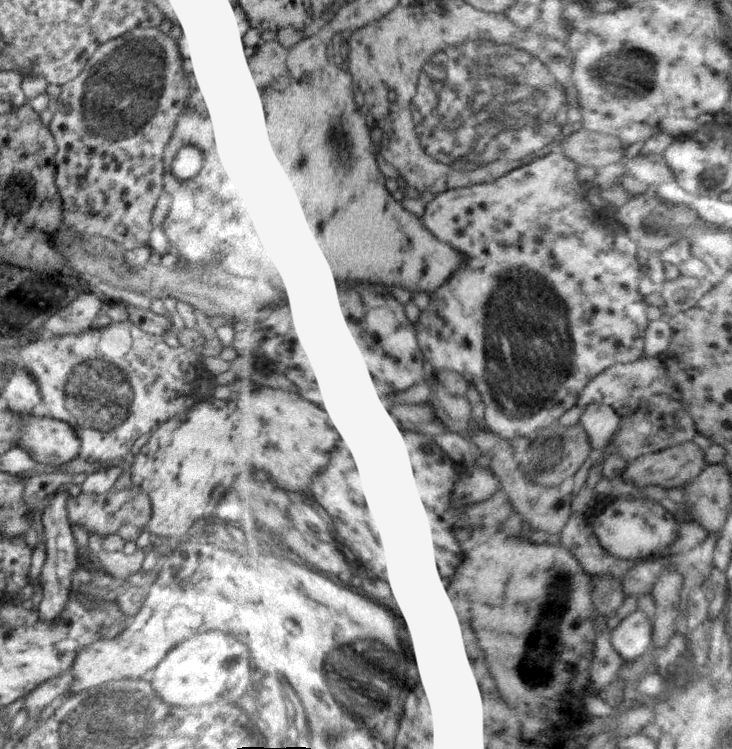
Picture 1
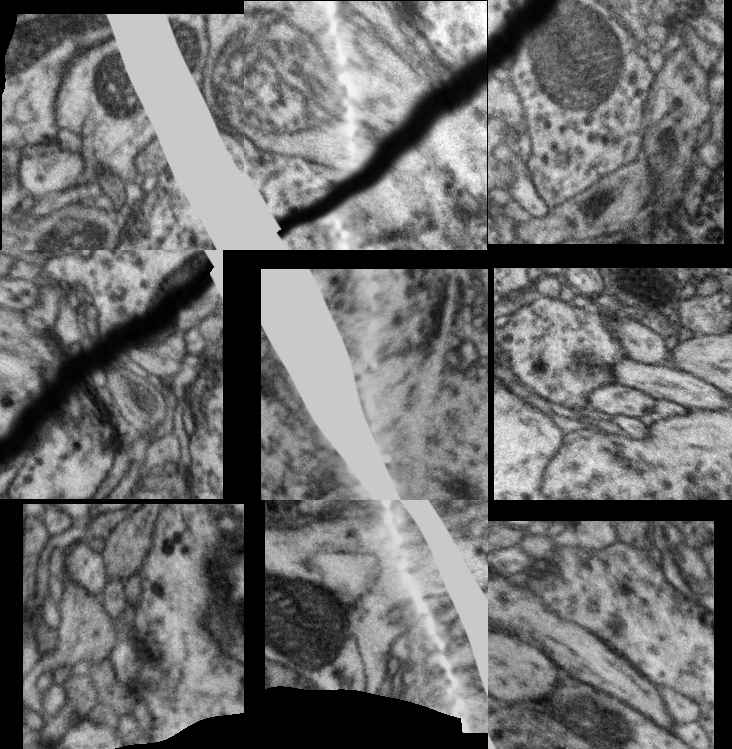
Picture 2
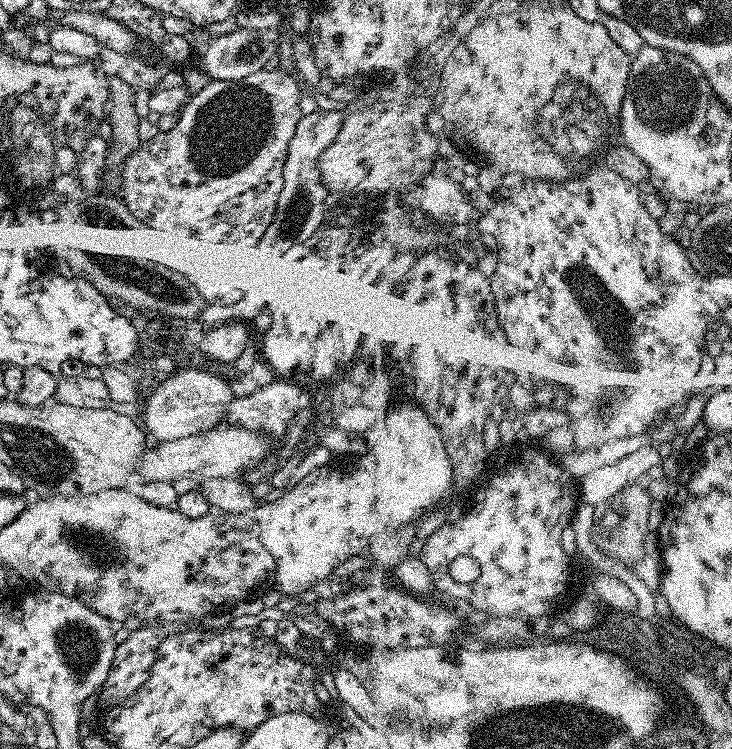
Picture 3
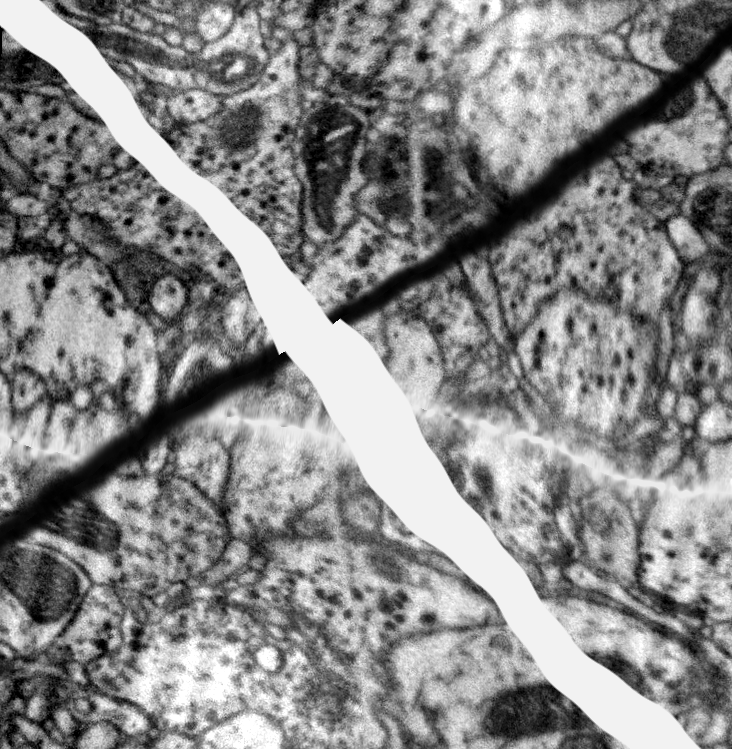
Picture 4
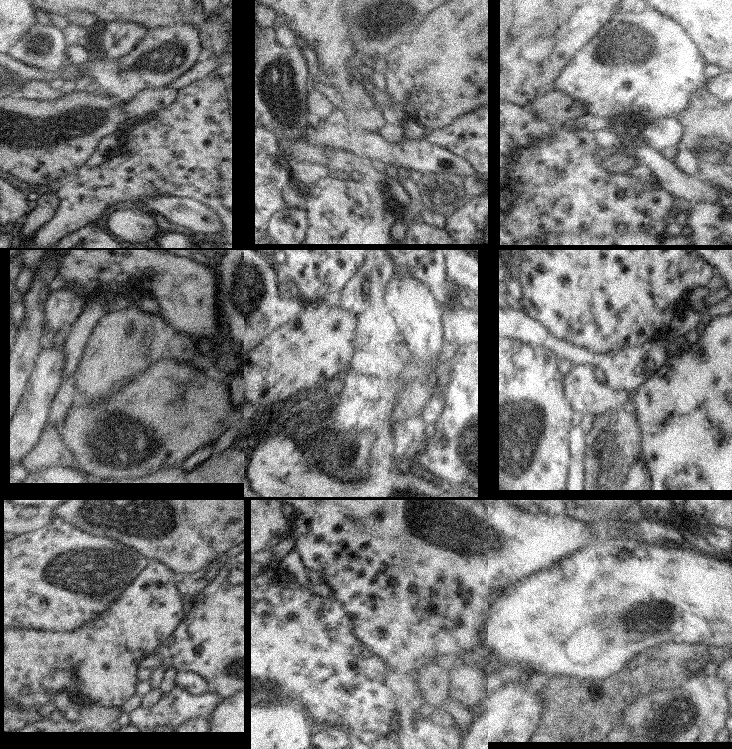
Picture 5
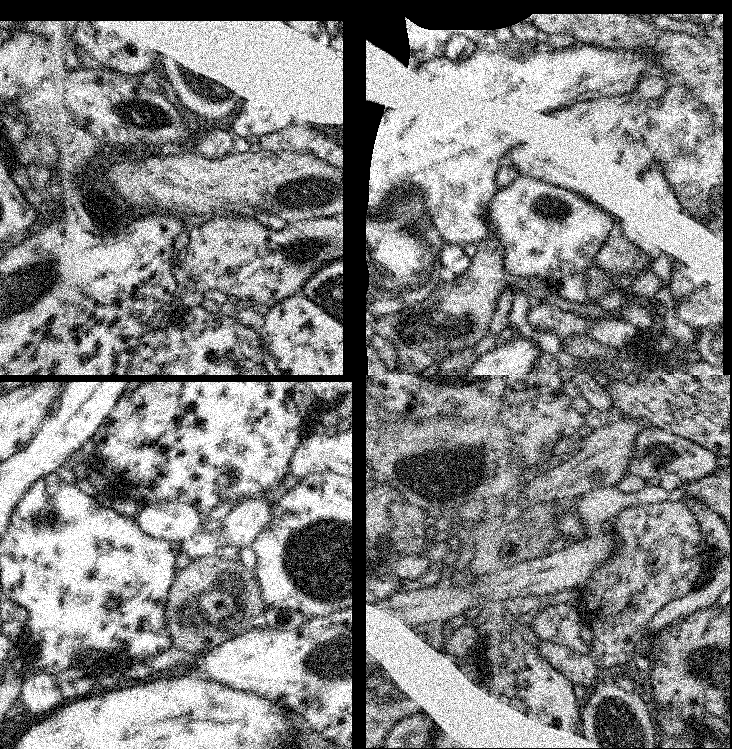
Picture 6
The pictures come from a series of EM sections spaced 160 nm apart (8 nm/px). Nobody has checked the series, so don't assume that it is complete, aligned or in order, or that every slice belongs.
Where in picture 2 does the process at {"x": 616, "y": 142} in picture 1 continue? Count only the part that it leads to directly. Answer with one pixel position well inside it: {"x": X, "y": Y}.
{"x": 156, "y": 156}

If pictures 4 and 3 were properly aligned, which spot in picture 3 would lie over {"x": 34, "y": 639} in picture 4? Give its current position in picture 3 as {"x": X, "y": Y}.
{"x": 69, "y": 705}

